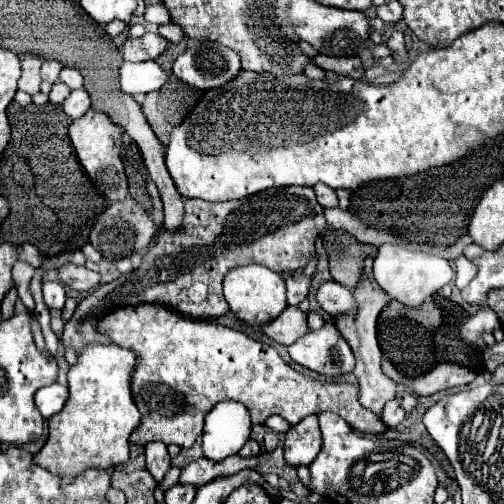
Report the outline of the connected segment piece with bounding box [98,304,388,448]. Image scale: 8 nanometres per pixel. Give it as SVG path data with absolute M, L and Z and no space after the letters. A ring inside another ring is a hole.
M158 304L118 308L100 320L98 330L110 336L114 344L122 348L130 348L142 358L132 374L132 396L138 410L142 412L142 424L136 428L136 432L132 432L130 442L138 446L144 446L148 442L164 442L164 444L178 444L182 448L190 448L196 442L196 438L202 434L206 414L218 402L224 402L224 400L242 402L250 412L252 424L260 424L266 418L278 414L290 426L296 426L300 420L304 420L310 414L330 410L340 414L348 422L348 426L352 426L362 434L384 434L388 430L388 426L372 410L366 410L360 404L358 400L360 390L356 384L320 382L320 380L308 378L296 372L294 368L290 368L272 346L252 340L240 330L210 324L204 320L188 320L188 316L176 314L166 306L158 306Z

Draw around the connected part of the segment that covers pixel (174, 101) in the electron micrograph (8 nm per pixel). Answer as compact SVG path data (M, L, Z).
M168 78L168 82L156 90L146 94L142 102L142 112L154 130L156 138L166 146L168 136L174 126L178 126L184 116L190 112L190 108L198 102L202 96L200 90L176 80Z

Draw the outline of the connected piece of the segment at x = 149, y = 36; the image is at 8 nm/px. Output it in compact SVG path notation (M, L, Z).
M146 32L142 38L126 40L122 46L122 54L124 60L128 62L144 62L144 60L158 58L166 46L168 46L166 38L162 38L156 32Z

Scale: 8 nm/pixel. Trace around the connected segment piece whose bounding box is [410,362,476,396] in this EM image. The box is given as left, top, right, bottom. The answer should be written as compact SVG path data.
M442 362L432 372L410 380L410 386L420 396L432 396L434 392L440 392L440 390L470 384L474 378L476 378L476 374L472 370L468 370L466 366L452 364L452 362Z

